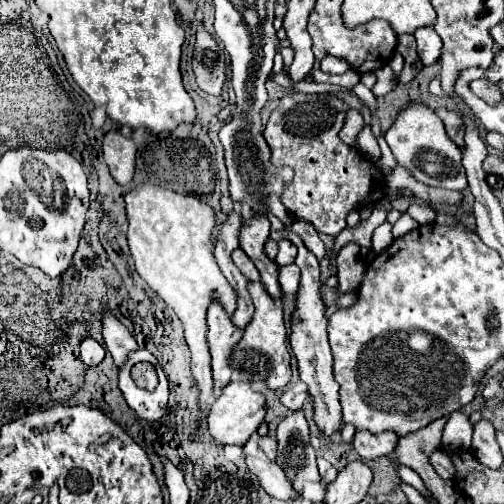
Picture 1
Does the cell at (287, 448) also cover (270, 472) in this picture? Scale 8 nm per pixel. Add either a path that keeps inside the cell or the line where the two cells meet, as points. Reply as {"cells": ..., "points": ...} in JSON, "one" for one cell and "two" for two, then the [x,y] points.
{"cells":"two","points":[[275,461],[278,465],[281,465],[283,467],[283,470],[287,473],[287,476],[293,483],[293,488],[296,488],[301,493]]}

